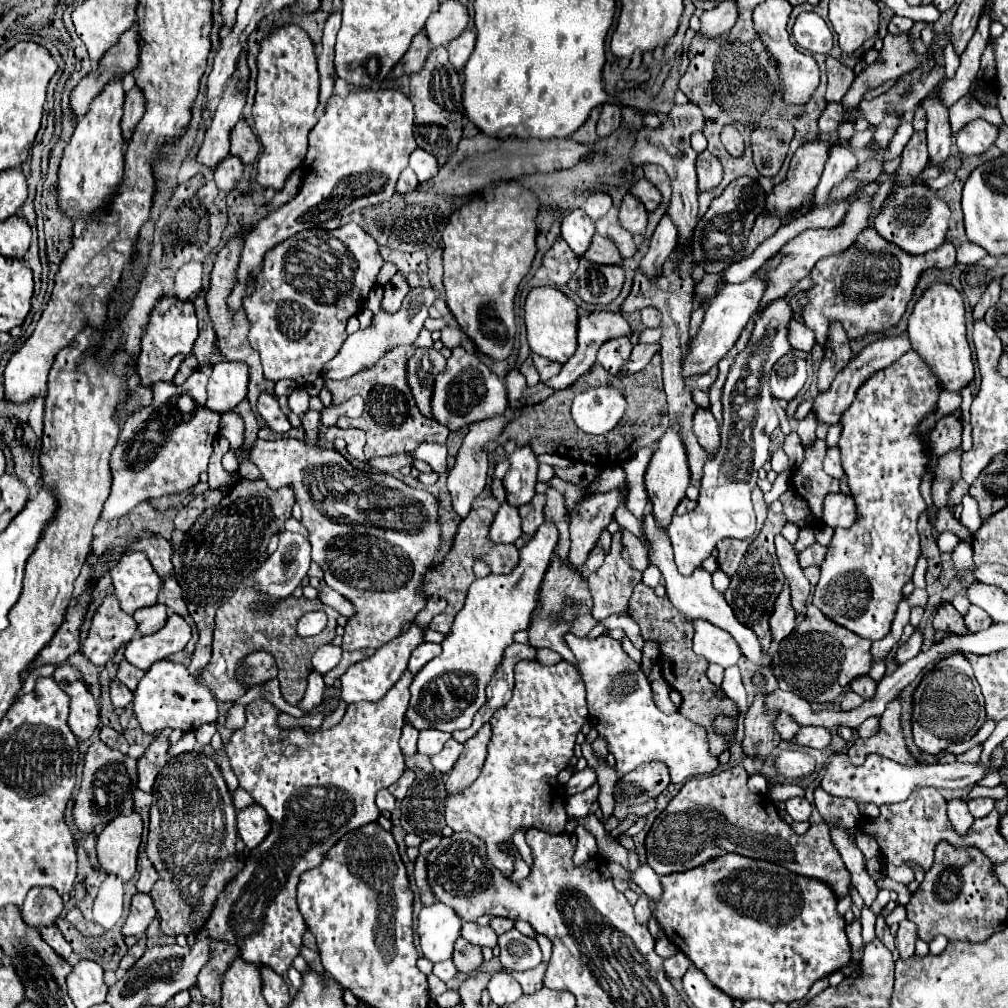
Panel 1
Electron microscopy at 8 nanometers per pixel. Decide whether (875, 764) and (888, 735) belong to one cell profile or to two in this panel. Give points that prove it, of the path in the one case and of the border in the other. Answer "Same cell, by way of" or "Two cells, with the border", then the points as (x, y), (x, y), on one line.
Two cells, with the border (846, 750), (850, 761), (855, 766), (860, 766), (866, 760), (866, 757), (872, 753), (879, 753), (902, 765), (916, 766), (921, 763)

